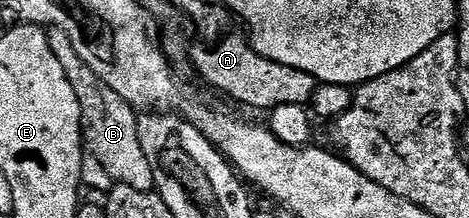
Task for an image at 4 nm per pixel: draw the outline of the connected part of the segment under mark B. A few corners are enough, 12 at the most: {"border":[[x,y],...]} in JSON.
{"border":[[47,30],[81,104],[83,144],[112,183],[155,190],[129,105]]}

